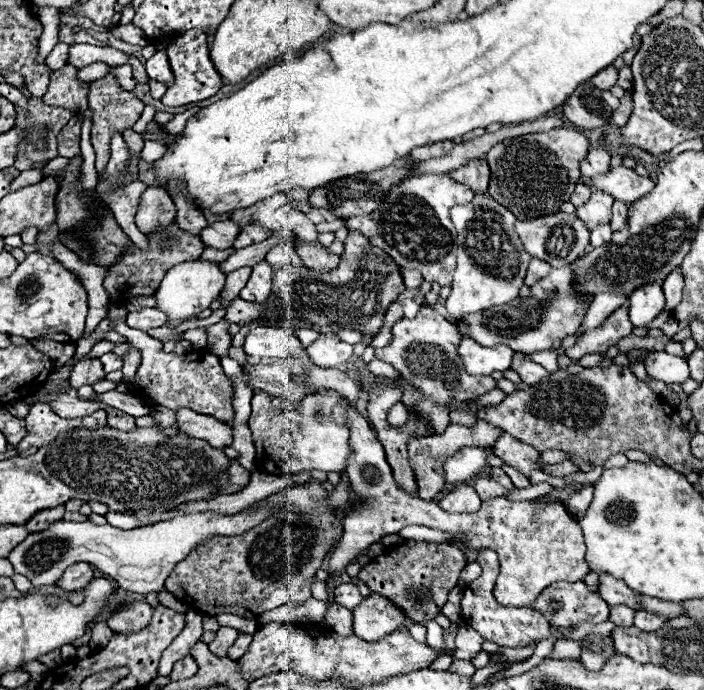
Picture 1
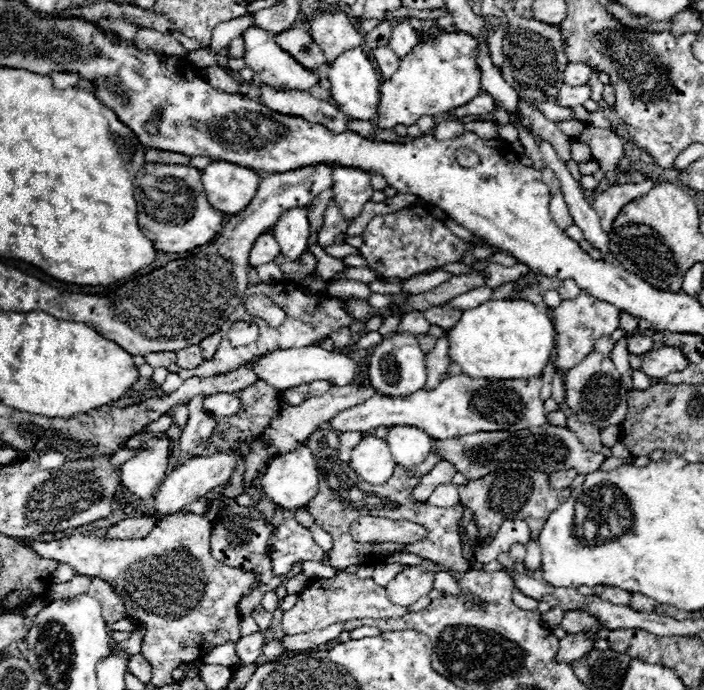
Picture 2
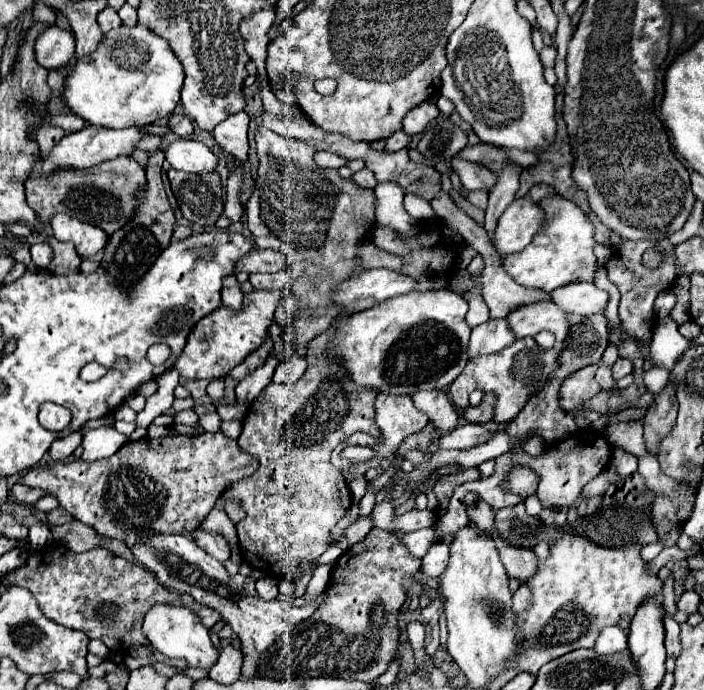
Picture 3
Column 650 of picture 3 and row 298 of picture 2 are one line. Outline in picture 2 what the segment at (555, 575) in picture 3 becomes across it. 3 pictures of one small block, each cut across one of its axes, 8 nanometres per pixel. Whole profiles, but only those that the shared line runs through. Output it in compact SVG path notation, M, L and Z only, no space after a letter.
M582 292L574 300L562 300L560 306L552 310L552 320L556 326L556 348L554 348L556 368L566 372L574 368L578 362L582 362L582 358L586 358L594 350L594 342L600 336L610 336L618 328L618 314L620 310L614 304L592 298L586 292Z

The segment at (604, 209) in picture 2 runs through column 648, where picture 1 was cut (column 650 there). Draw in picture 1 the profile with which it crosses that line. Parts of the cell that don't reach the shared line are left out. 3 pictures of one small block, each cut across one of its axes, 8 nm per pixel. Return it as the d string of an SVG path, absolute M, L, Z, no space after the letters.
M624 166L612 168L606 174L594 176L592 184L598 190L602 190L602 192L610 194L612 198L622 200L626 204L636 202L638 198L642 198L644 194L648 194L654 188L654 182L650 178L644 178L644 176L636 174L636 170L624 168Z

